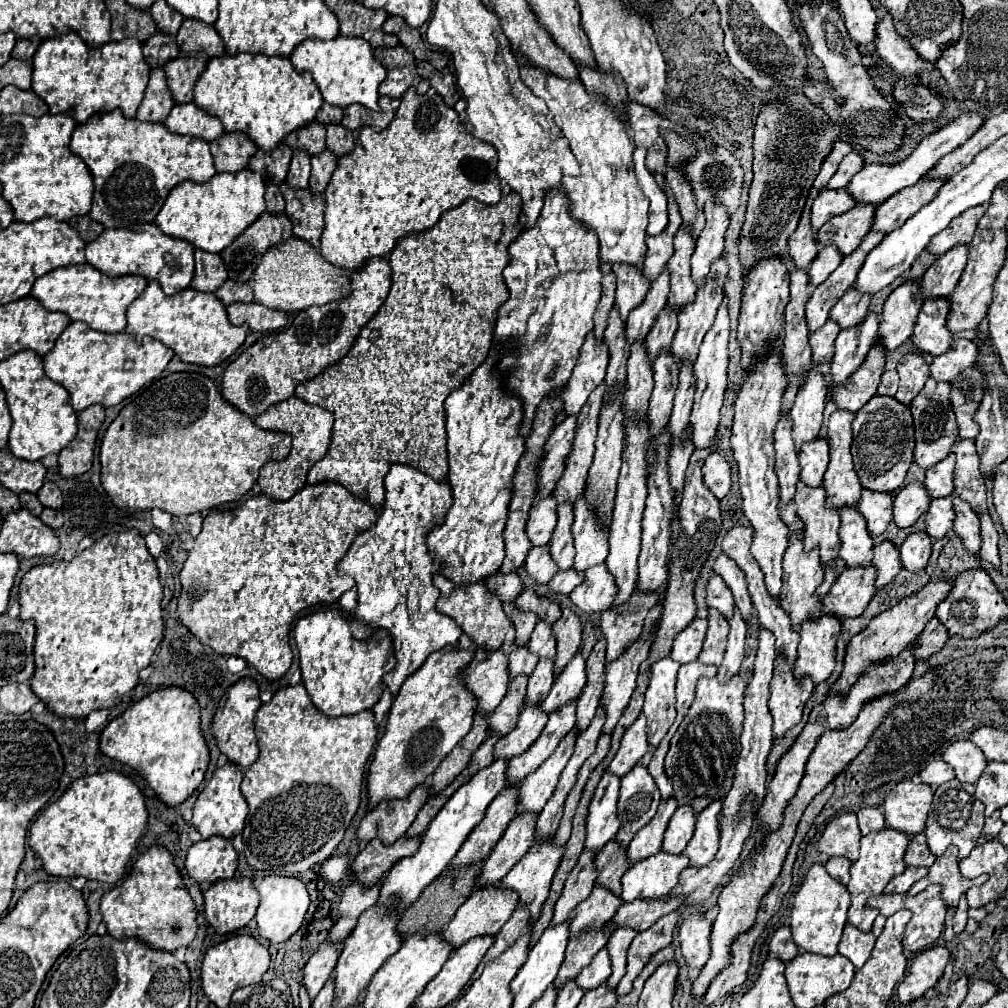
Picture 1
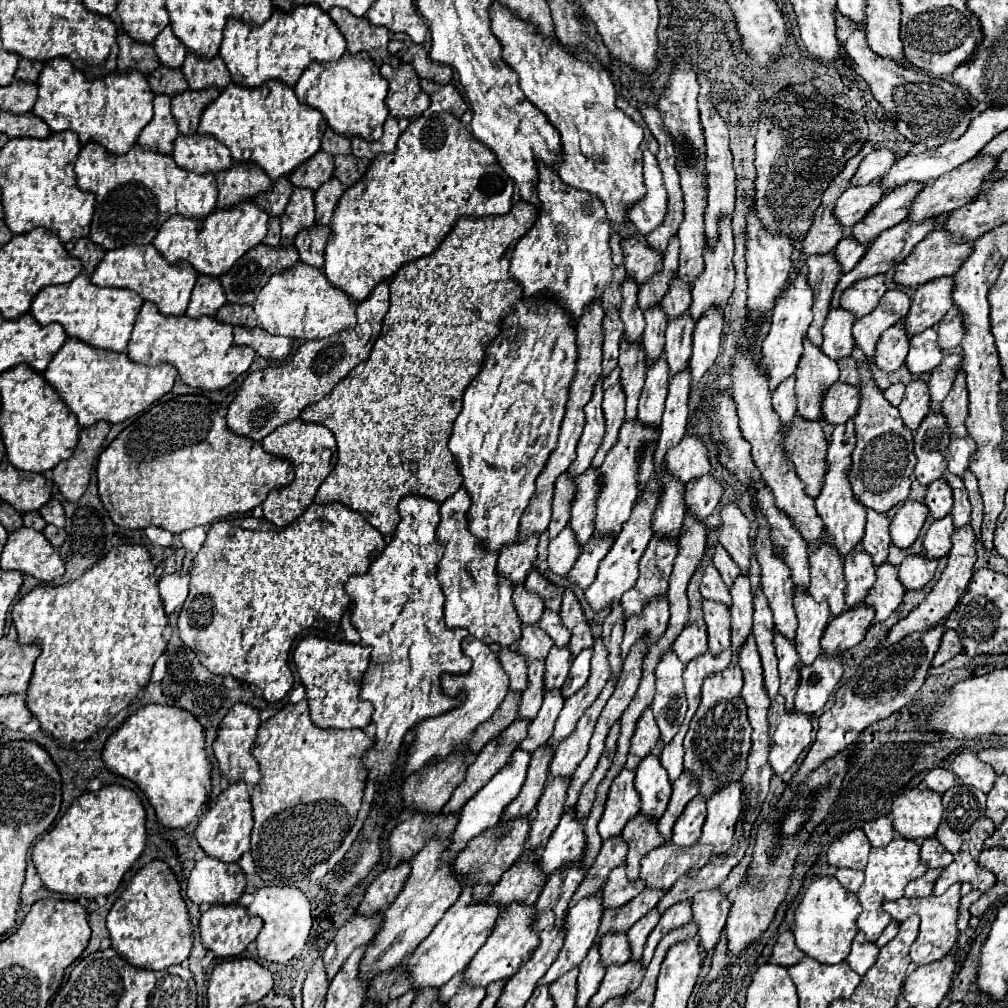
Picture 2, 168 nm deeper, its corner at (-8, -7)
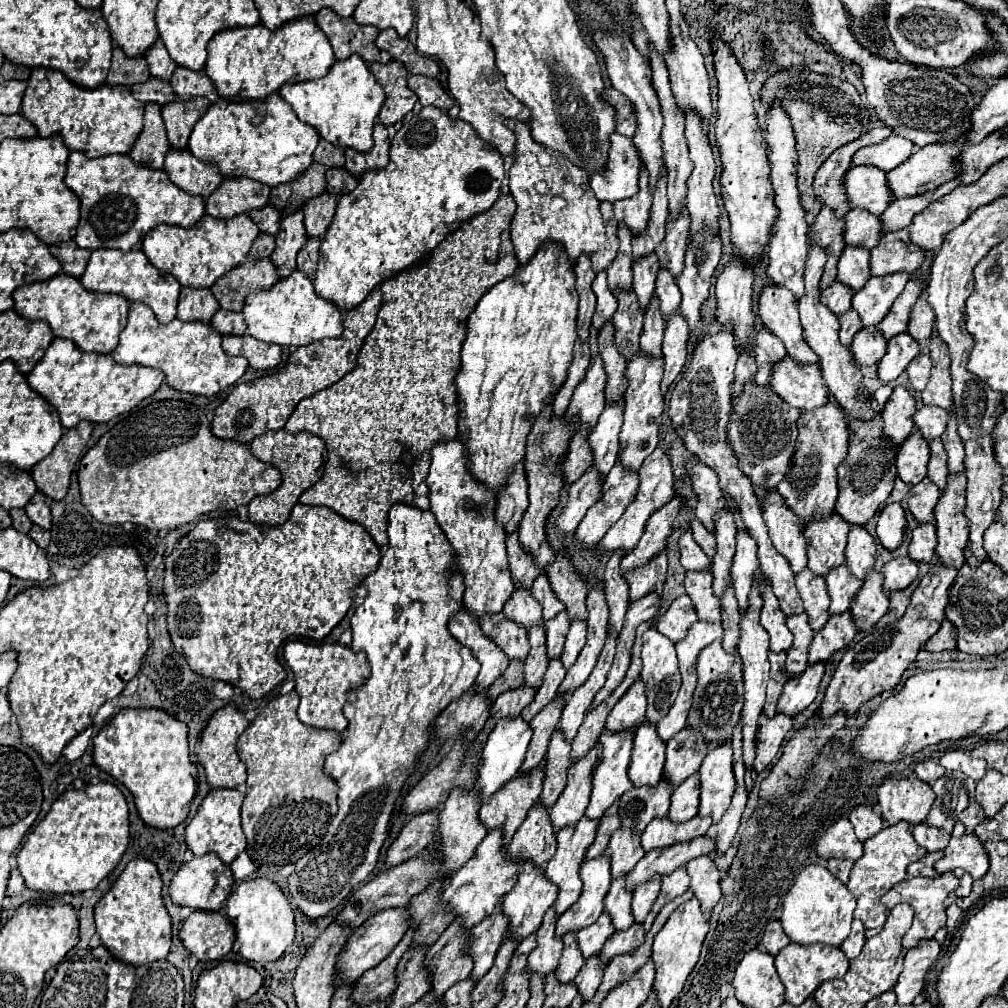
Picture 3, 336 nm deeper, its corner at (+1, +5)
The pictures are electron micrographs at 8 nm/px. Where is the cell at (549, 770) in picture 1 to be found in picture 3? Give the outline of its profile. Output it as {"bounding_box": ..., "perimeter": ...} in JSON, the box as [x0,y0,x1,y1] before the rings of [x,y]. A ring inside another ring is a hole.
{"bounding_box":[561,635,617,743],"perimeter":[[[607,635],[607,643],[597,659],[597,665],[593,669],[593,673],[589,675],[589,679],[575,689],[575,693],[569,697],[563,715],[561,715],[561,731],[565,733],[565,739],[571,743],[573,737],[577,735],[579,725],[585,719],[585,713],[591,707],[591,701],[595,697],[595,693],[603,687],[609,667],[613,663],[613,655],[615,655],[615,643],[617,643],[617,635]]]}

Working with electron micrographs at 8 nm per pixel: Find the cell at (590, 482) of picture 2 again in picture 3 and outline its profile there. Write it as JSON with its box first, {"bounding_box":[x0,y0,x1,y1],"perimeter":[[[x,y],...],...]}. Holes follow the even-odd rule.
{"bounding_box":[589,397,623,477],"perimeter":[[[623,397],[615,403],[607,403],[603,409],[599,423],[589,435],[589,443],[593,449],[593,467],[601,471],[605,477],[615,465],[619,453],[619,427],[623,423]]]}

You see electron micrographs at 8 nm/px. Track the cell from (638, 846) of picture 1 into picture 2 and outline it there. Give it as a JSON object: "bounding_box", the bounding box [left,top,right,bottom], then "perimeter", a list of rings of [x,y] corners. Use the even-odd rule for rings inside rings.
{"bounding_box":[656,773,698,843],"perimeter":[[[682,773],[674,783],[672,783],[674,791],[672,791],[672,797],[670,797],[670,803],[664,811],[664,815],[658,819],[656,827],[658,827],[658,833],[664,835],[666,843],[670,841],[672,837],[672,827],[676,823],[676,819],[682,815],[684,807],[688,805],[690,799],[694,799],[698,795],[698,783],[690,777],[690,773]]]}

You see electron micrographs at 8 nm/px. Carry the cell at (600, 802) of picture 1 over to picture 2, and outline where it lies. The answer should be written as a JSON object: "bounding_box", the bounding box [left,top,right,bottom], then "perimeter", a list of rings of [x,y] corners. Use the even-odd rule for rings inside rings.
{"bounding_box":[598,769,640,839],"perimeter":[[[622,769],[614,779],[608,801],[598,823],[598,833],[602,839],[610,839],[622,833],[624,825],[640,811],[640,797],[634,789],[634,773]]]}

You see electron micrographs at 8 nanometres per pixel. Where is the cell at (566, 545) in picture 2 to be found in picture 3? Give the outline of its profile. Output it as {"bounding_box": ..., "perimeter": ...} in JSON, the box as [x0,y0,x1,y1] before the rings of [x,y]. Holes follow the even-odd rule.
{"bounding_box":[557,467,603,533],"perimeter":[[[589,467],[589,471],[571,485],[567,505],[557,519],[557,527],[561,531],[575,533],[575,527],[587,513],[587,507],[591,507],[591,503],[595,503],[595,499],[599,497],[599,487],[603,487],[603,483],[599,483],[599,475],[595,475],[595,467]]]}

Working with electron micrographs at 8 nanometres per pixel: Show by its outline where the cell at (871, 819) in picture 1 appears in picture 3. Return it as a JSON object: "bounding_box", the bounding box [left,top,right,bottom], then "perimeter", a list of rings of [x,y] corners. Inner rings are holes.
{"bounding_box":[849,807,883,843],"perimeter":[[[857,807],[857,809],[853,809],[851,815],[849,815],[849,821],[851,821],[851,825],[855,829],[855,835],[857,835],[857,839],[861,843],[883,829],[881,815],[873,813],[871,807]]]}

